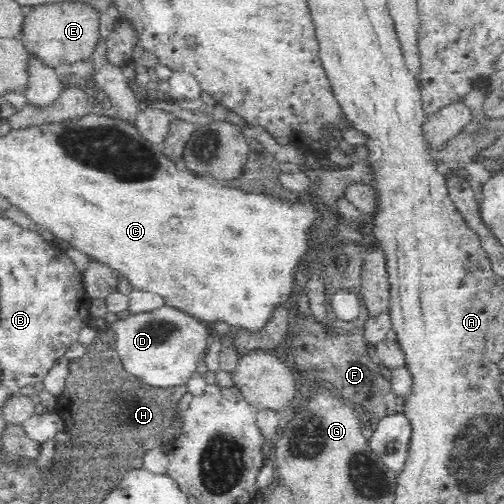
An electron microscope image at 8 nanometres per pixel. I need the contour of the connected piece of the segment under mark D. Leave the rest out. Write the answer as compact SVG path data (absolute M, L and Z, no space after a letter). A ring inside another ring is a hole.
M168 305L151 312L142 312L125 320L109 324L116 337L115 349L123 367L146 384L158 388L178 386L183 388L187 380L196 373L198 362L204 359L208 348L210 325Z

